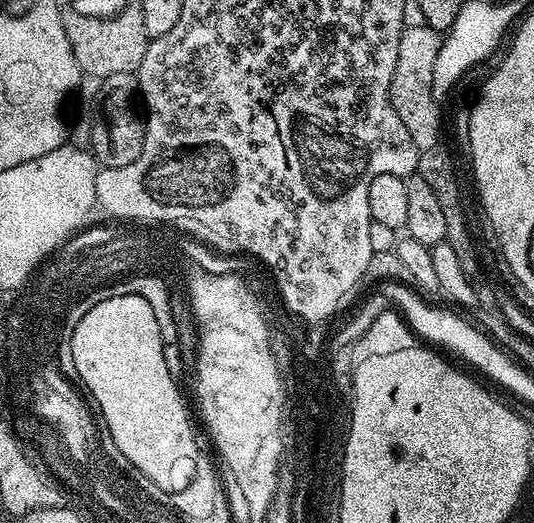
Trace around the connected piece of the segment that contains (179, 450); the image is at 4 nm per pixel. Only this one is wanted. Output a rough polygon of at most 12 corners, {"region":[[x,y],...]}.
{"region":[[100,301],[72,356],[112,439],[167,495],[220,483],[152,305]]}

